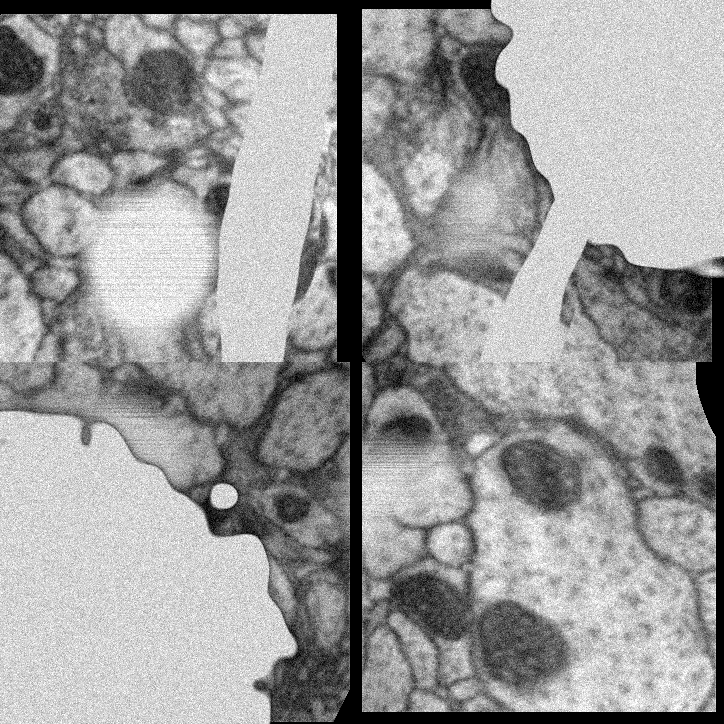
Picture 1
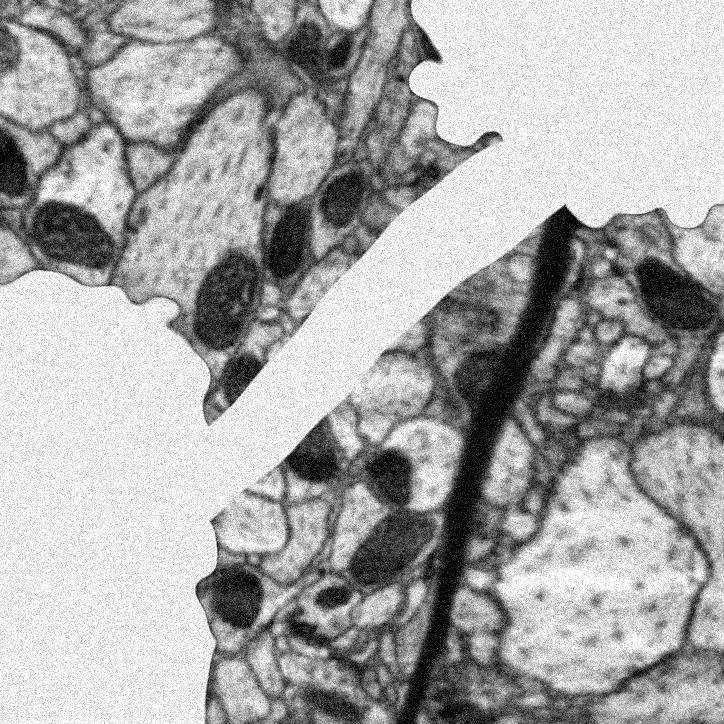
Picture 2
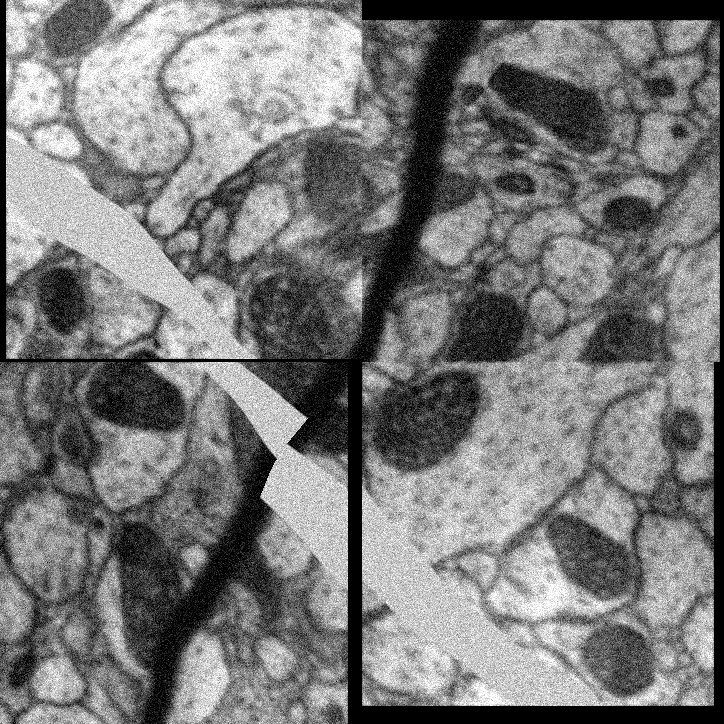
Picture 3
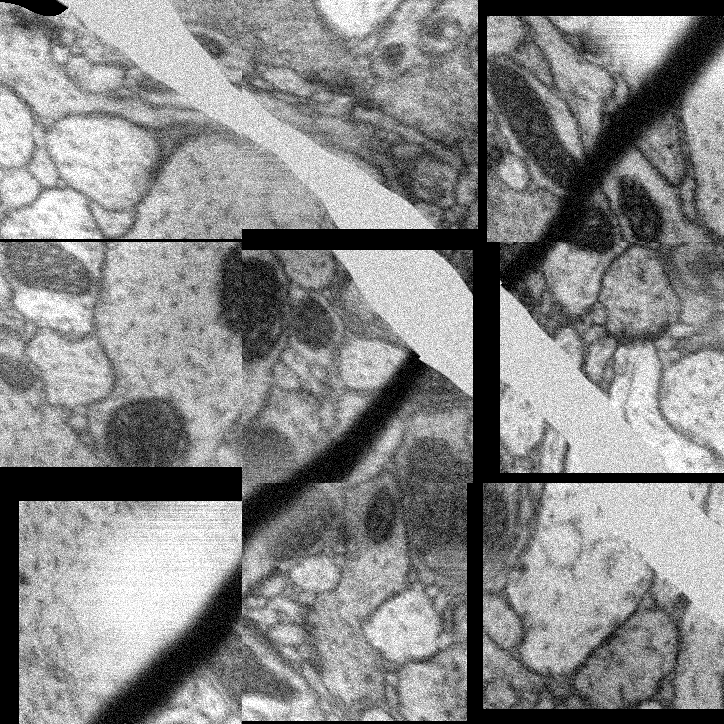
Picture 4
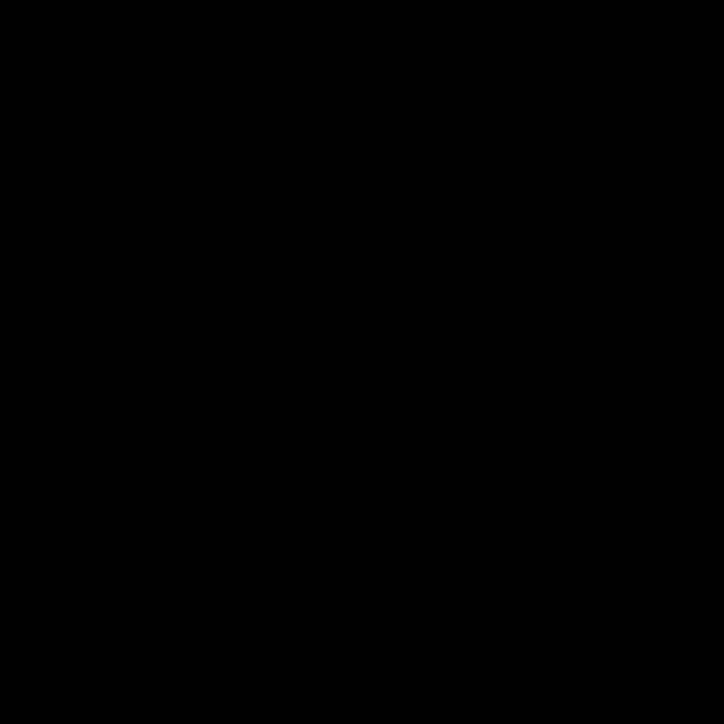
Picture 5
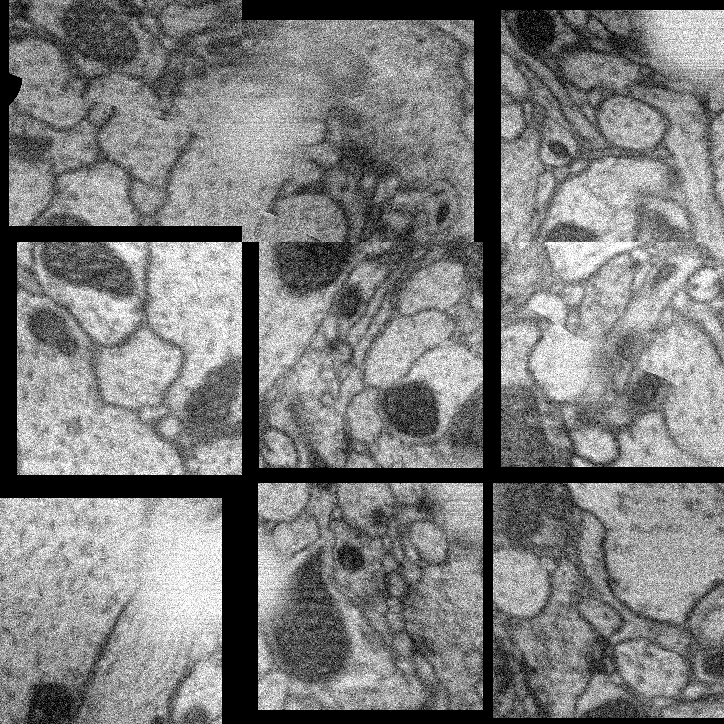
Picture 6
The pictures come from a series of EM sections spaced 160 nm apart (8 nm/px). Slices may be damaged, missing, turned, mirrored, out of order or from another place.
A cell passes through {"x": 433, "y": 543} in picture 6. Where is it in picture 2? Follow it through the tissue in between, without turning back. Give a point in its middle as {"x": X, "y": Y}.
{"x": 377, "y": 610}

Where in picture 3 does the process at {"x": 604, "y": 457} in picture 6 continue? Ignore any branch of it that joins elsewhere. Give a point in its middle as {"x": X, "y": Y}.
{"x": 186, "y": 240}

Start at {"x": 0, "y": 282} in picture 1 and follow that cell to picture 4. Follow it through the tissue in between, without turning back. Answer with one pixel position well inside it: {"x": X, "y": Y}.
{"x": 593, "y": 547}

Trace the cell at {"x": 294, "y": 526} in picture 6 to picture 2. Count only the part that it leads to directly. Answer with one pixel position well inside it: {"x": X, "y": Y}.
{"x": 309, "y": 524}

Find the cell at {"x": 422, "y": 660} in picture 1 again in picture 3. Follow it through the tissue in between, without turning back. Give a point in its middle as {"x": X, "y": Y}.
{"x": 424, "y": 314}

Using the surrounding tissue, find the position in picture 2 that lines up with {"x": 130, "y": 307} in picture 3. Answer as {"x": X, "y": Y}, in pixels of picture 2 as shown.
{"x": 608, "y": 321}

